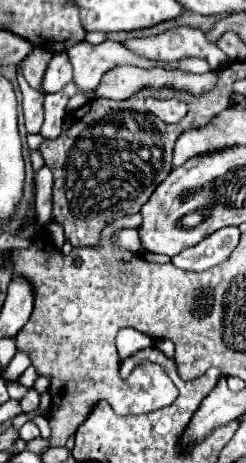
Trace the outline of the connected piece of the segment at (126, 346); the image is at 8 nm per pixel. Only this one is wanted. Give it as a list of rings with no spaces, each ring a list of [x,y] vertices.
[[[126,327],[118,333],[116,345],[120,345],[120,361],[124,361],[126,357],[132,357],[134,351],[140,351],[140,349],[146,349],[146,347],[154,345],[154,341],[146,335],[142,335],[140,331],[136,331],[132,327]]]

